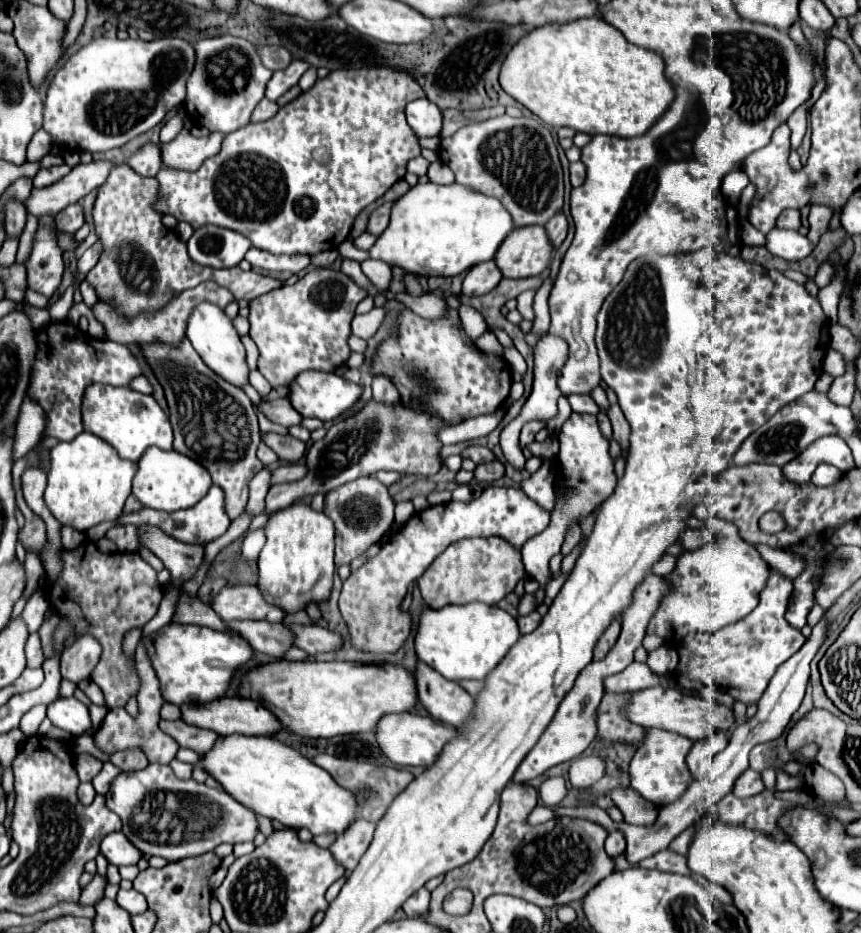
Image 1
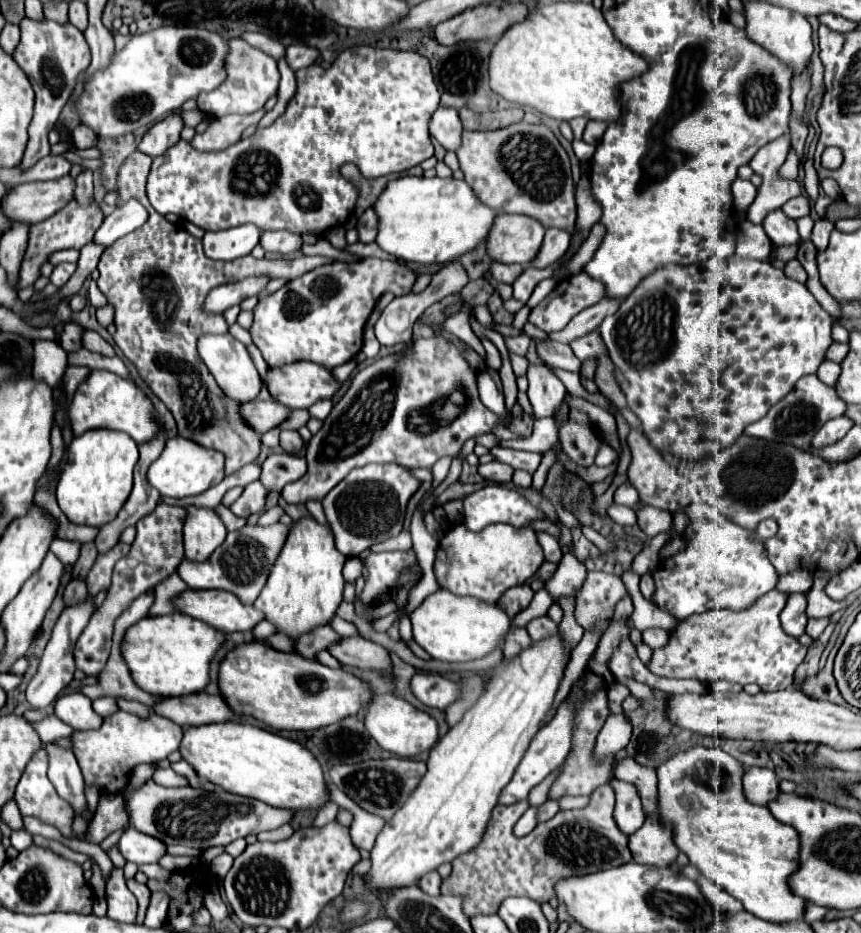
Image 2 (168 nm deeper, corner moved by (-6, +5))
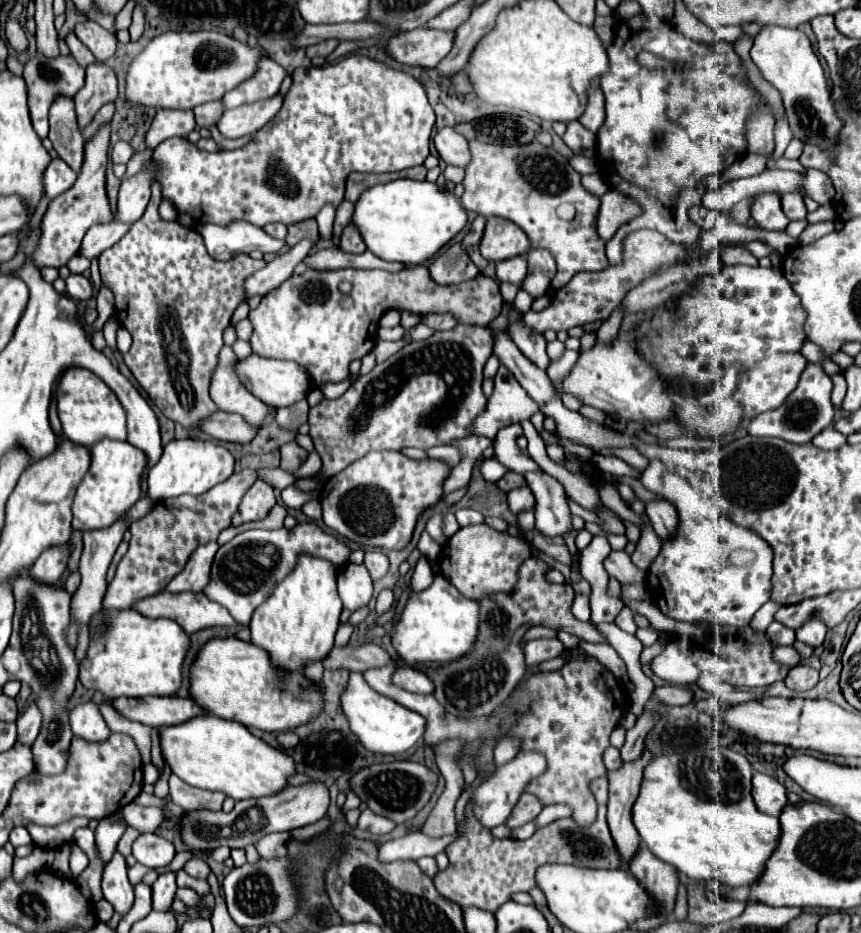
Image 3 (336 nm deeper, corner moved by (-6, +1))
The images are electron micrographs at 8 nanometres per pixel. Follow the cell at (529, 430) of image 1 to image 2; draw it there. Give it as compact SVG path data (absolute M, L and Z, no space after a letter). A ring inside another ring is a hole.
M529 363L527 369L527 381L529 381L529 401L535 409L535 417L551 417L555 407L563 403L563 397L567 393L561 379L545 365L533 365Z

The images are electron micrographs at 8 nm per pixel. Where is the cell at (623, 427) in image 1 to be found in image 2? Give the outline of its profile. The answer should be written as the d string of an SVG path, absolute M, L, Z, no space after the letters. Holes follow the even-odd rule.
M631 429L627 443L633 453L627 477L635 485L635 489L639 491L639 499L651 507L657 507L657 509L663 509L669 513L677 513L677 511L685 509L691 503L691 497L687 491L687 479L661 459L661 455L651 447L651 443L647 441L647 437L643 433Z

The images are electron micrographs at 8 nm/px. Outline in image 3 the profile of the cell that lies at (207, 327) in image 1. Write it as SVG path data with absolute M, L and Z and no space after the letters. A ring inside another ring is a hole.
M223 345L217 355L217 367L211 377L211 399L217 403L221 411L227 413L239 413L247 423L261 427L265 415L269 413L269 407L257 399L237 377L235 365L239 363L237 355L229 345Z

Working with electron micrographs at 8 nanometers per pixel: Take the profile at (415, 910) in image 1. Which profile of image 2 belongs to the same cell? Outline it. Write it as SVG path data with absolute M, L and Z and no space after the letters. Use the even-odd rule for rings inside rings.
M429 871L421 881L419 881L419 887L429 893L429 895L439 895L439 885L441 885L441 877L437 871Z

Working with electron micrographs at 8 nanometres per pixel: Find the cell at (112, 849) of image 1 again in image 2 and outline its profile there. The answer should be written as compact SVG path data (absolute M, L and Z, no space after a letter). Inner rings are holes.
M129 827L123 837L119 839L119 849L127 861L133 861L137 865L141 863L157 863L165 853L167 847L159 839L145 835L133 827Z

